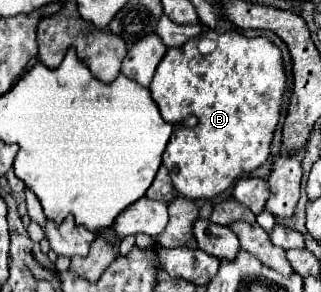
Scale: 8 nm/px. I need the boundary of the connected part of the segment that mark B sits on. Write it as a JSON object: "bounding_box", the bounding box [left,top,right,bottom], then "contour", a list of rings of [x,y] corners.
{"bounding_box":[150,31,288,199],"contour":[[[228,31],[216,37],[218,47],[202,55],[194,46],[196,39],[190,39],[182,47],[172,47],[160,61],[156,75],[150,85],[152,99],[156,101],[164,121],[178,125],[186,117],[194,115],[198,125],[192,129],[176,127],[164,151],[164,165],[170,173],[174,189],[188,199],[212,199],[226,191],[234,181],[262,167],[270,157],[270,145],[274,129],[280,121],[280,109],[288,91],[288,75],[280,49],[266,37],[248,39],[236,31]]]}

